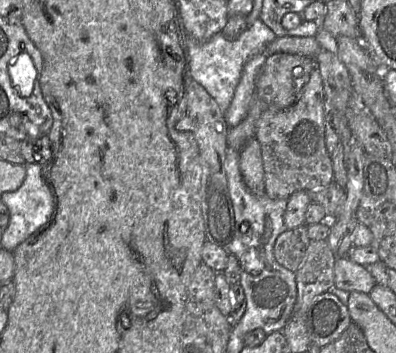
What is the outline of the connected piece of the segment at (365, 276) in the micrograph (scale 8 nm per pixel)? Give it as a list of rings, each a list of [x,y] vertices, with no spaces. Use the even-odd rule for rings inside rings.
[[[347,257],[336,258],[334,265],[334,286],[338,289],[369,294],[376,285],[374,277],[365,266]]]

